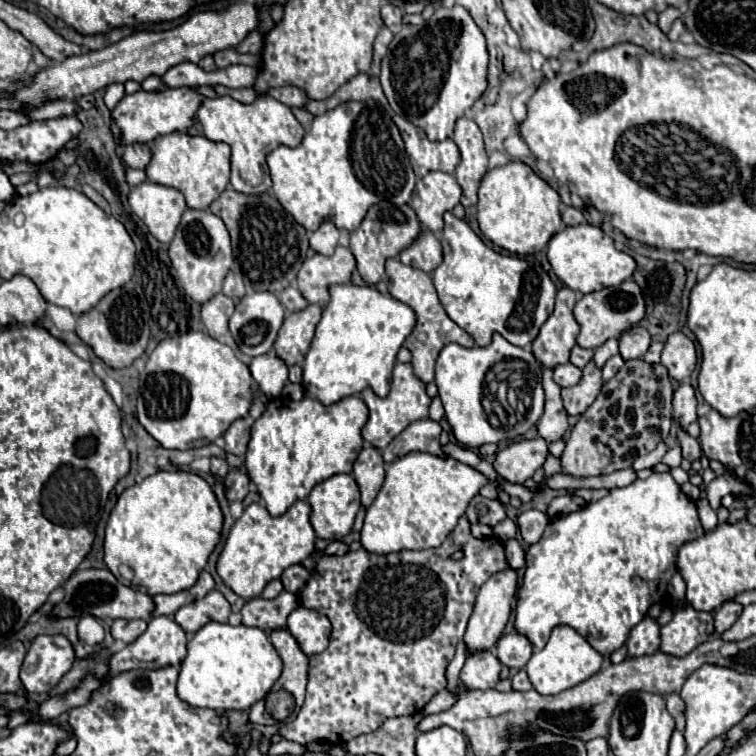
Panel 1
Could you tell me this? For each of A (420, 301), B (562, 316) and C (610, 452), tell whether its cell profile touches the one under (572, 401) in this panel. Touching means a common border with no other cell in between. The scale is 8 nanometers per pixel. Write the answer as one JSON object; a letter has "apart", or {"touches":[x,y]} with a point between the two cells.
{"A":"apart","B":"apart","C":{"touches":[593,401]}}

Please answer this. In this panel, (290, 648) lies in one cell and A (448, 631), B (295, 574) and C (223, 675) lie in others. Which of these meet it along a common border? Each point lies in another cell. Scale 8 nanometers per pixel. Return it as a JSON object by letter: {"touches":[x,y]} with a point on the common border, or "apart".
{"A":{"touches":[305,687]},"B":"apart","C":{"touches":[280,659]}}

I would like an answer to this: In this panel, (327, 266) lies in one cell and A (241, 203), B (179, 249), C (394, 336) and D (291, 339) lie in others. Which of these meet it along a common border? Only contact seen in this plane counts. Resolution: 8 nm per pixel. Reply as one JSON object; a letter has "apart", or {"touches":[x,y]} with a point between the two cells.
{"A":{"touches":[299,269]},"B":"apart","C":{"touches":[328,292]},"D":{"touches":[315,303]}}

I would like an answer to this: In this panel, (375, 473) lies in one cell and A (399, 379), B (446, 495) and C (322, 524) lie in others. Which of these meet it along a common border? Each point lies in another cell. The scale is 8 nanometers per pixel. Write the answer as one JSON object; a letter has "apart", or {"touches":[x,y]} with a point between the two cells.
{"A":{"touches":[376,447]},"B":{"touches":[380,488]},"C":{"touches":[358,487]}}

